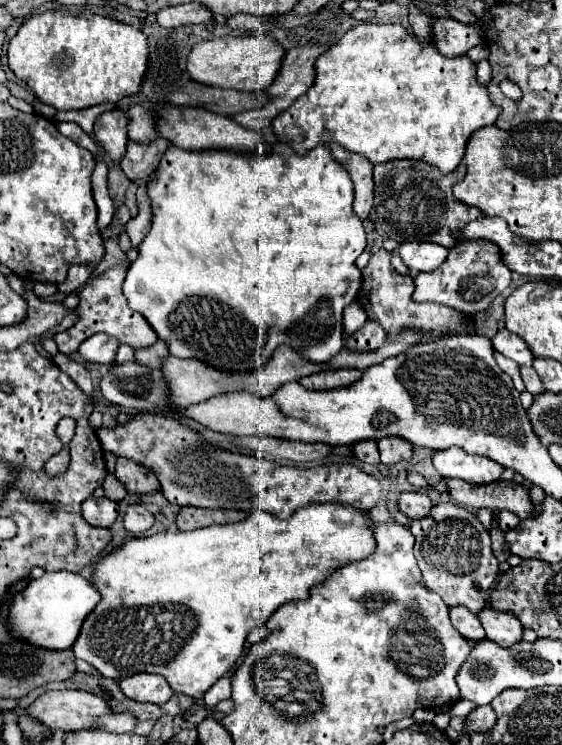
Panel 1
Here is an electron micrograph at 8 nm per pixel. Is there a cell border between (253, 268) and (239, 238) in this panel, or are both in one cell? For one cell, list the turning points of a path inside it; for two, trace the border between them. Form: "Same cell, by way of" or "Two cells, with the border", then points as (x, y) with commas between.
Same cell, by way of (245, 253)

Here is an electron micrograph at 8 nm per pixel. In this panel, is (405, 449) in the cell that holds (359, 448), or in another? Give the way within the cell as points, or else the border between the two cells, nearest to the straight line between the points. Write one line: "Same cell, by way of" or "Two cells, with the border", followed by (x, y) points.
Two cells, with the border (377, 440), (377, 446), (380, 452), (381, 463)

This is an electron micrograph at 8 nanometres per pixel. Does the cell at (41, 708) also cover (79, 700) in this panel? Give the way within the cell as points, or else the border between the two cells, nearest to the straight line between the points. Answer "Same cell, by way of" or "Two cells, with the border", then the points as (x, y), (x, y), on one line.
Same cell, by way of (59, 699)

